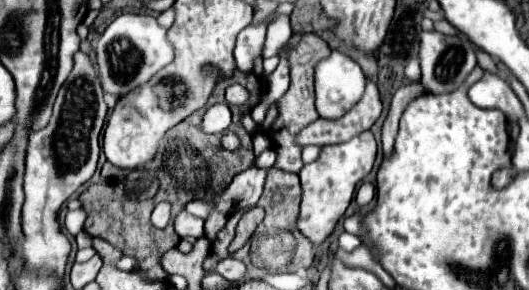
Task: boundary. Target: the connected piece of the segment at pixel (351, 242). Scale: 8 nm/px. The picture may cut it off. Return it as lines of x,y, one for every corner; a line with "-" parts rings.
341,233
341,237
339,237
339,247
341,249
345,249
345,251
353,251
355,247
359,247
361,245
361,239
357,237
357,235
351,235
351,233

